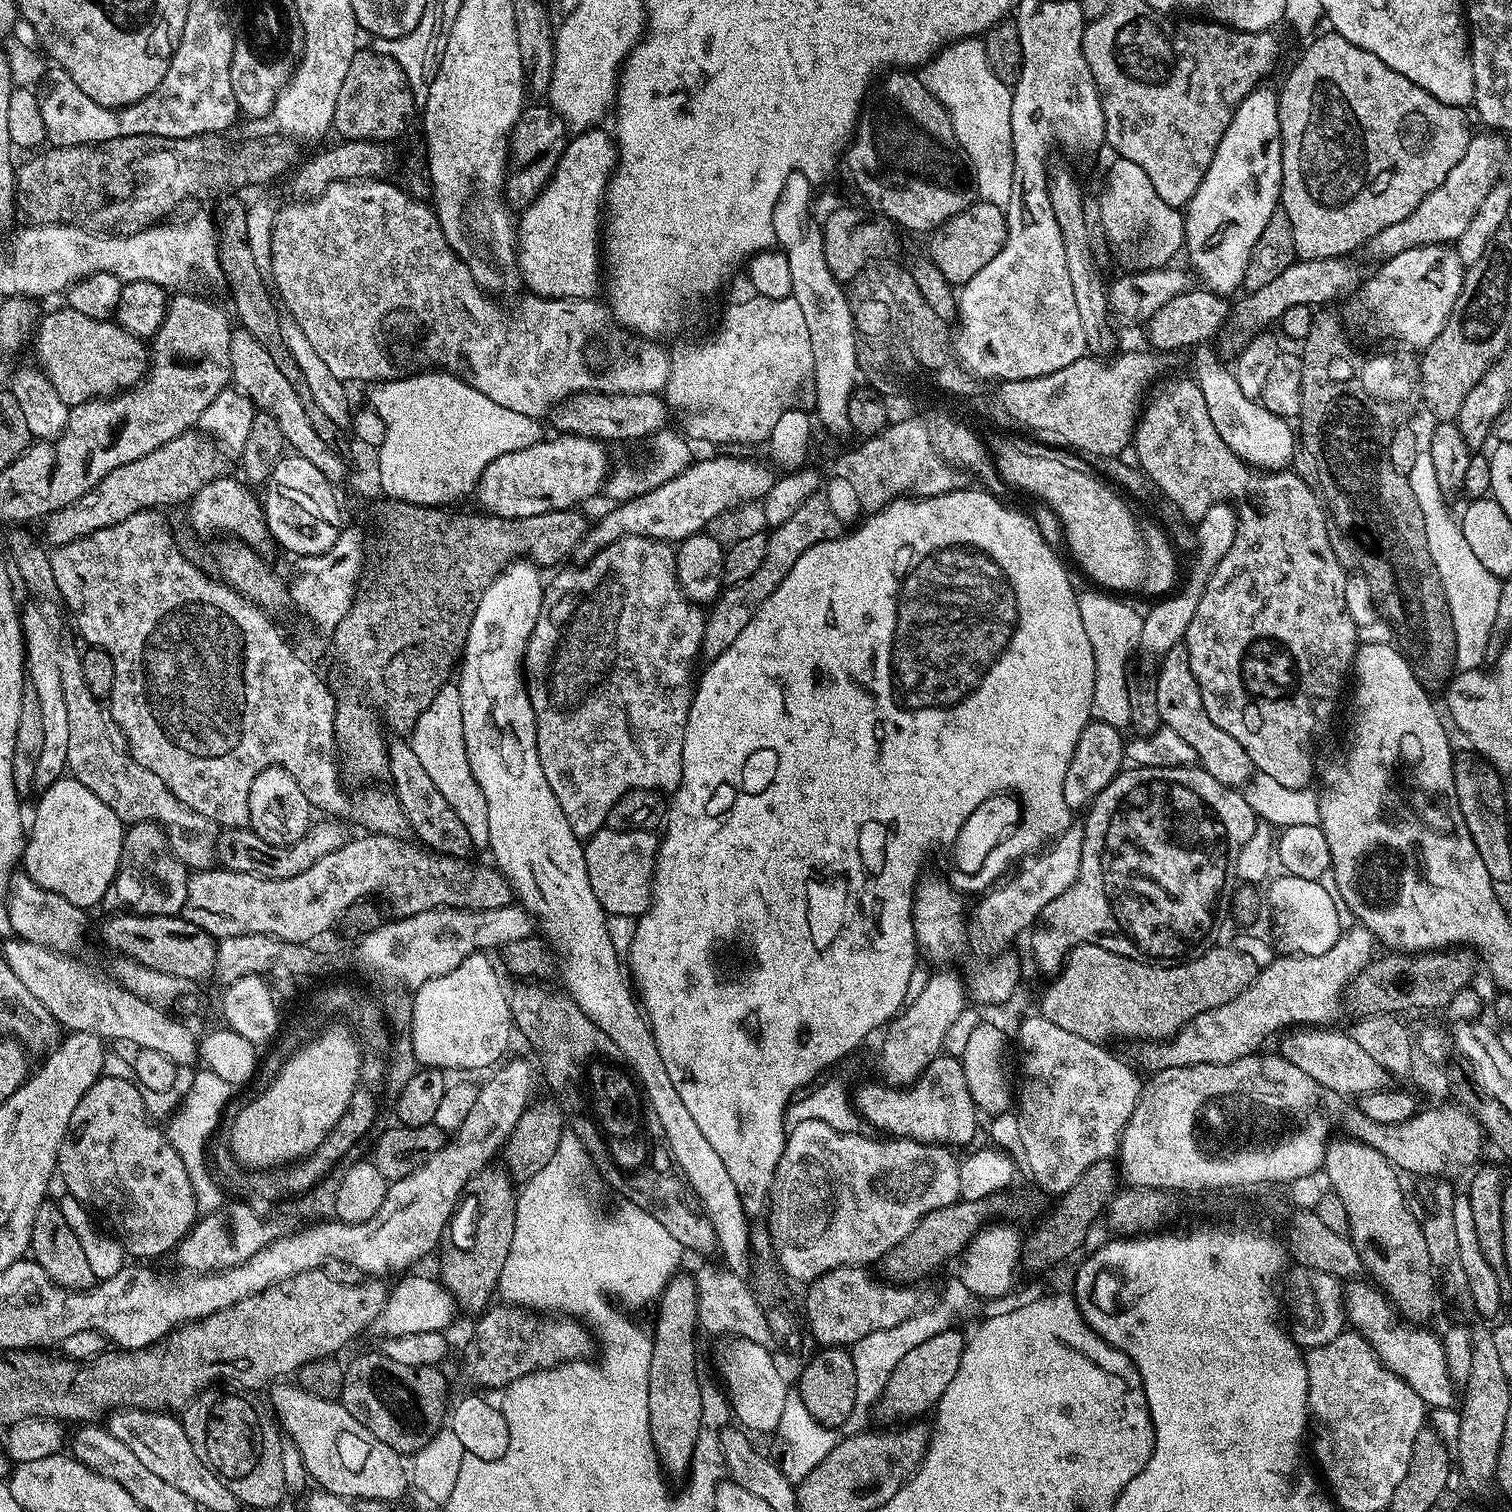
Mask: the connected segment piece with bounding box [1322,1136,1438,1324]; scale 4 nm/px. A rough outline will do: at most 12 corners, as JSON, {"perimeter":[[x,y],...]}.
{"perimeter":[[1342,1136],[1322,1170],[1363,1269],[1405,1321],[1438,1280],[1421,1221],[1380,1151]]}

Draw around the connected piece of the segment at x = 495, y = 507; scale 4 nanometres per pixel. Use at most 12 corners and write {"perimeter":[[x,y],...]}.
{"perimeter":[[556,434],[495,458],[474,499],[489,517],[579,509],[608,452]]}

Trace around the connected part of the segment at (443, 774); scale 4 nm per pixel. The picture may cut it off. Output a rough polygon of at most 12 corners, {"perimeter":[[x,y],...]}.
{"perimeter":[[445,684],[410,729],[422,770],[487,849],[488,806],[470,770],[462,698]]}

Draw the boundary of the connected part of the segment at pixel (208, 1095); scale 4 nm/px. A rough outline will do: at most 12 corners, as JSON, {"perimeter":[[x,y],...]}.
{"perimeter":[[201,1071],[167,1121],[166,1135],[199,1211],[222,1200],[207,1152],[234,1088]]}

